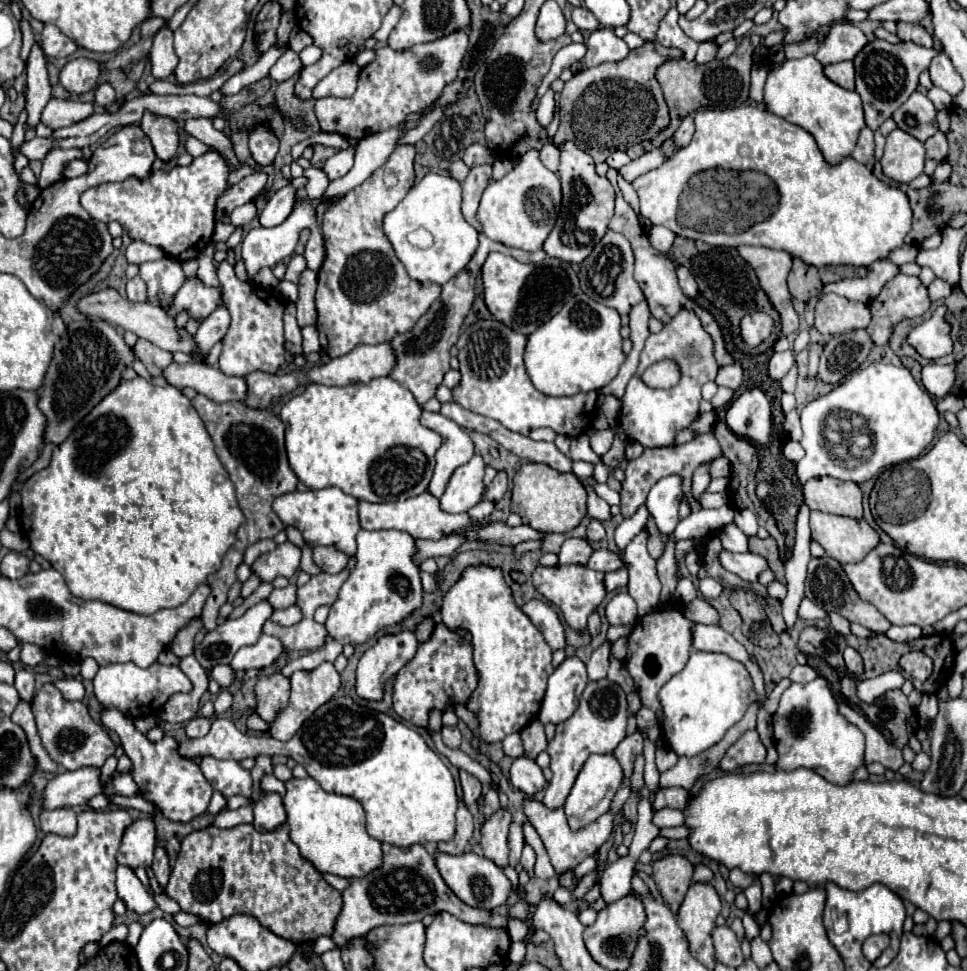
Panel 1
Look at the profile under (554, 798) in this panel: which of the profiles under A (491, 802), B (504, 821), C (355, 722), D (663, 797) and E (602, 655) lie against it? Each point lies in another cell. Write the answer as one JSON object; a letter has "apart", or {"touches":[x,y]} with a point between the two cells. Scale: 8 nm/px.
{"A":"apart","B":"apart","C":"apart","D":"apart","E":{"touches":[597,680]}}

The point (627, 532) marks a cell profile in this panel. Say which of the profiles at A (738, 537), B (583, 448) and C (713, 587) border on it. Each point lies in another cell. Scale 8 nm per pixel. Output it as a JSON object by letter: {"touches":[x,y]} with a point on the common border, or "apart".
{"A":"apart","B":"apart","C":"apart"}

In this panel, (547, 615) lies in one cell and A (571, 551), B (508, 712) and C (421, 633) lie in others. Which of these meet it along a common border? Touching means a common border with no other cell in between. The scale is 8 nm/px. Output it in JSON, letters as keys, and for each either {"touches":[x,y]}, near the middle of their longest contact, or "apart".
{"A":"apart","B":{"touches":[537,629]},"C":"apart"}

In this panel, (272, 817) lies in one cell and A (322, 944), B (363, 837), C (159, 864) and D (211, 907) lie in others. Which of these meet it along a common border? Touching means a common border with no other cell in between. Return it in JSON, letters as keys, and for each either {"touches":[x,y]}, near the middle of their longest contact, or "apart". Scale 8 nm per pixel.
{"A":"apart","B":{"touches":[284,808]},"C":"apart","D":{"touches":[267,830]}}

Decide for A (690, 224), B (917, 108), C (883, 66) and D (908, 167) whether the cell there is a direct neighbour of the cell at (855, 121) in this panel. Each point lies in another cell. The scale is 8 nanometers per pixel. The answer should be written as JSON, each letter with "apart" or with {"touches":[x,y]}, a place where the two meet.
{"A":{"touches":[809,133]},"B":"apart","C":{"touches":[862,105]},"D":"apart"}

